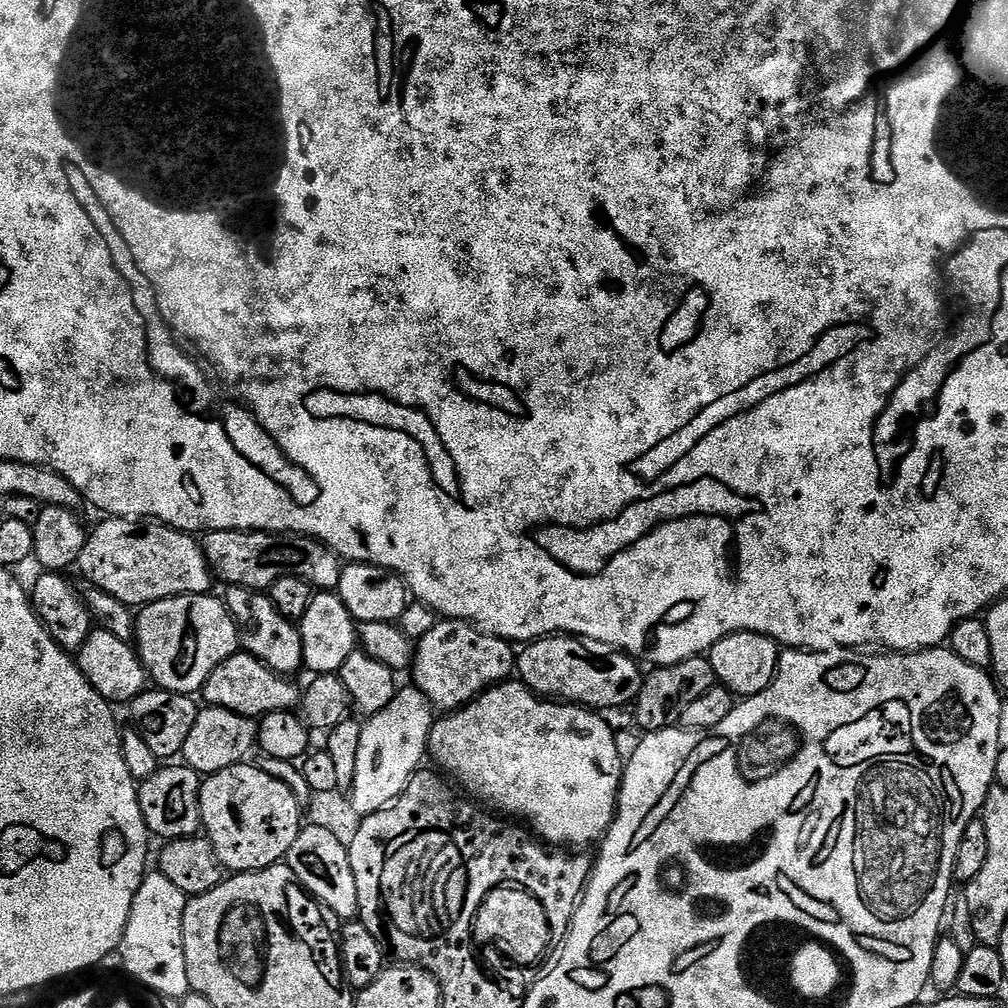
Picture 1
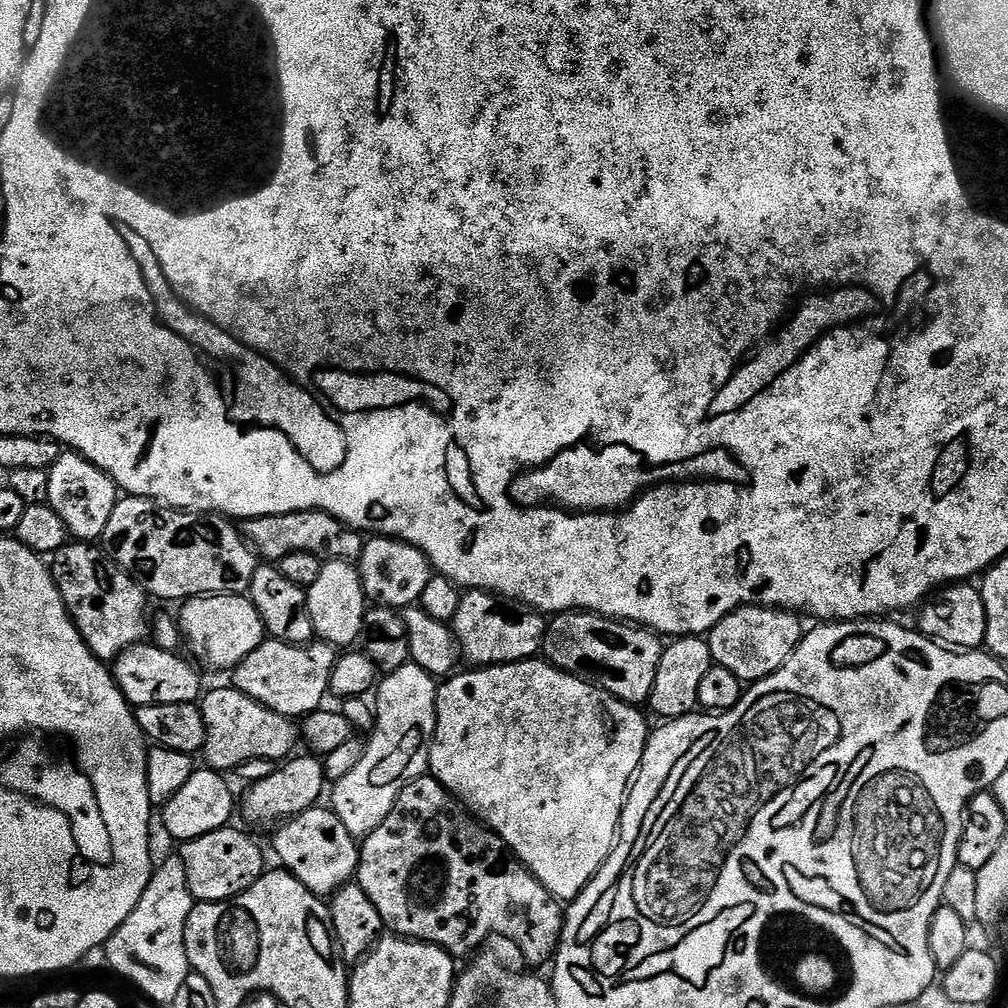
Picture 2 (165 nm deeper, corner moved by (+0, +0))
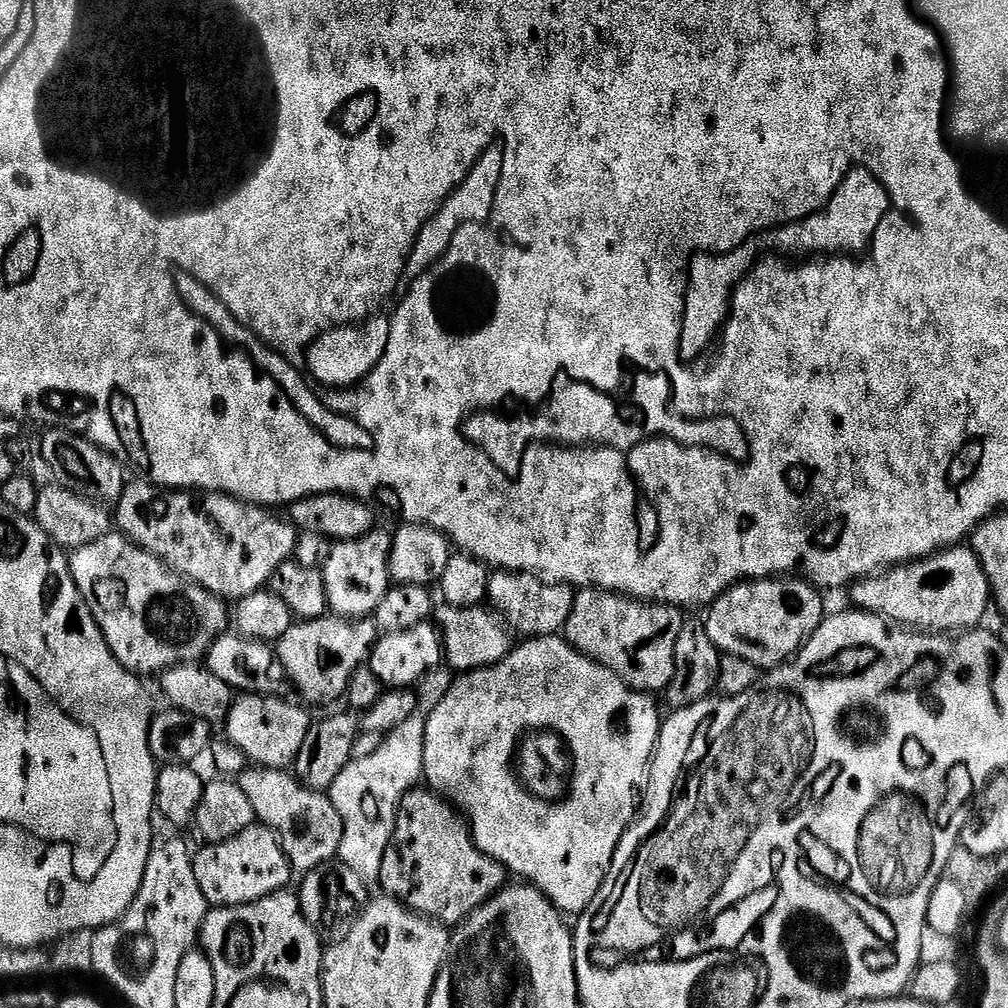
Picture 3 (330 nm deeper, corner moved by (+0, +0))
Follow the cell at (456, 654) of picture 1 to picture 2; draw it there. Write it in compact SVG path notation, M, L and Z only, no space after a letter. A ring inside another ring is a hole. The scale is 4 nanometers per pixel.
M468 590L460 597L458 614L451 620L450 627L456 638L459 655L463 659L465 656L476 668L490 668L539 657L548 620L535 610L517 610L501 602L493 593Z

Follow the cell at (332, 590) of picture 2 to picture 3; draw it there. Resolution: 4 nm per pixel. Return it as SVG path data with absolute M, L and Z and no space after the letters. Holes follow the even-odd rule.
M373 530L357 540L333 543L332 553L322 564L329 609L345 618L371 617L386 598L390 587L388 559L392 553L392 532Z

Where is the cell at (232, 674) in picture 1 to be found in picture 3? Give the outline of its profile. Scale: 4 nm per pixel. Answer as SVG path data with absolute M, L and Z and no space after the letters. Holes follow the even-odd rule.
M335 614L319 616L317 620L300 620L293 623L286 634L275 645L274 651L280 658L280 665L284 668L285 677L312 704L332 704L343 697L348 691L348 683L356 668L361 667L371 657L372 648L378 639L378 629L372 618L345 618Z

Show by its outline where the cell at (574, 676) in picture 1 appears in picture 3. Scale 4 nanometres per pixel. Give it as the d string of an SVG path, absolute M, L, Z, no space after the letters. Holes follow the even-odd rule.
M582 588L576 593L574 610L570 610L570 618L562 636L583 656L589 656L594 663L621 676L635 691L660 694L674 678L674 646L678 646L678 634L682 634L684 623L685 613L673 604L653 604L646 600L634 600L631 596L622 596L618 592L604 592L601 588Z

